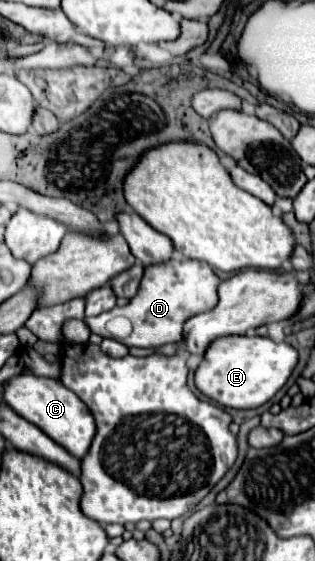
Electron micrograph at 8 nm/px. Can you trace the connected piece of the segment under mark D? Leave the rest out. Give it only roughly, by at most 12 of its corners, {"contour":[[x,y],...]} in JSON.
{"contour":[[171,258],[143,270],[127,346],[183,338],[217,302],[211,266]]}

